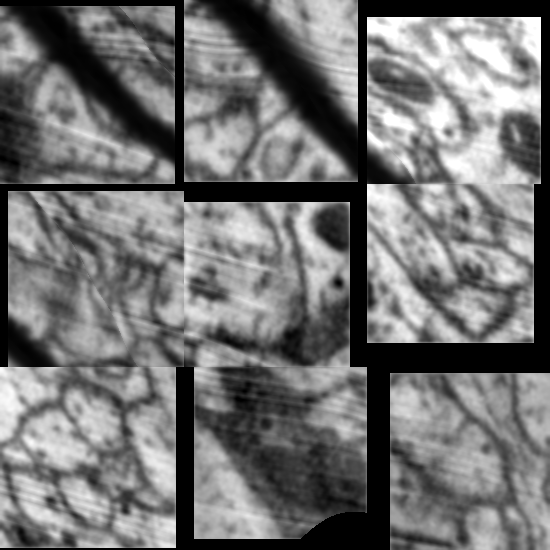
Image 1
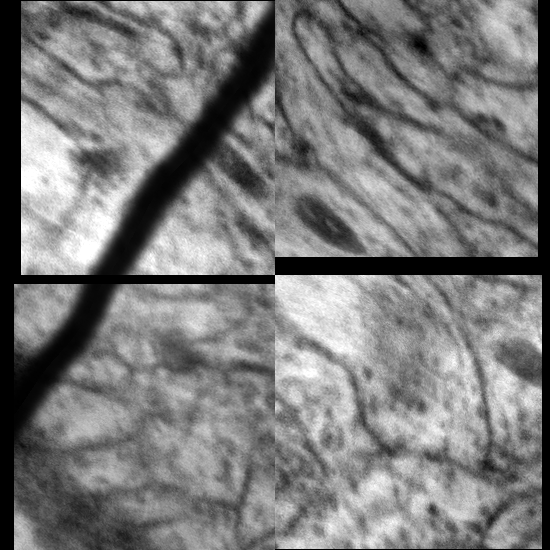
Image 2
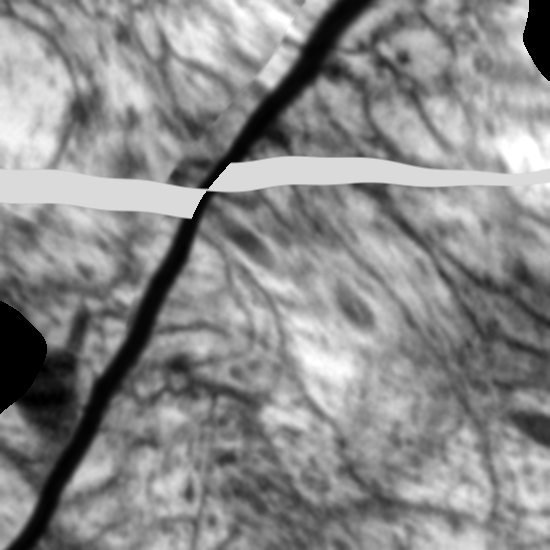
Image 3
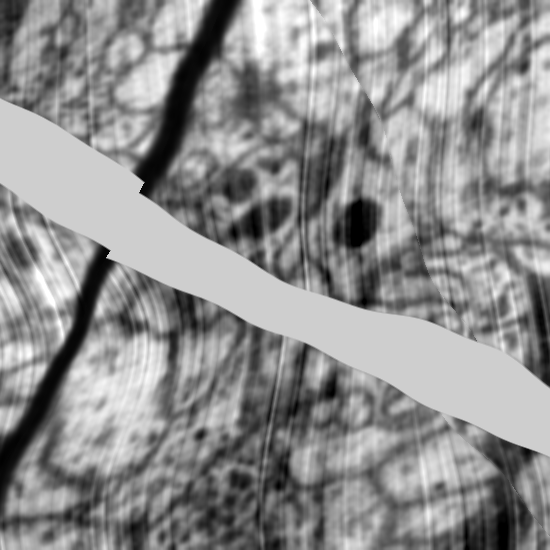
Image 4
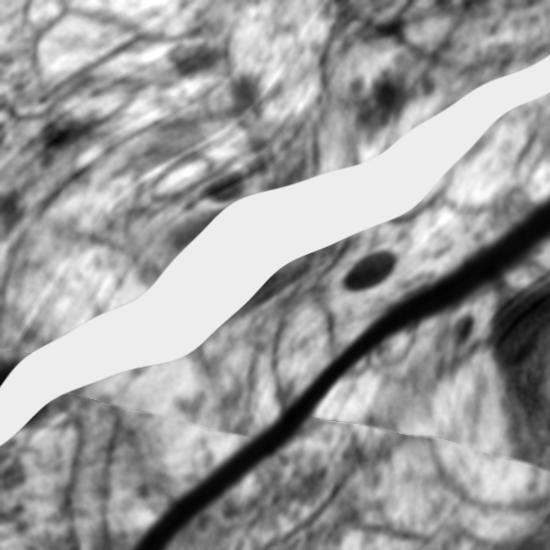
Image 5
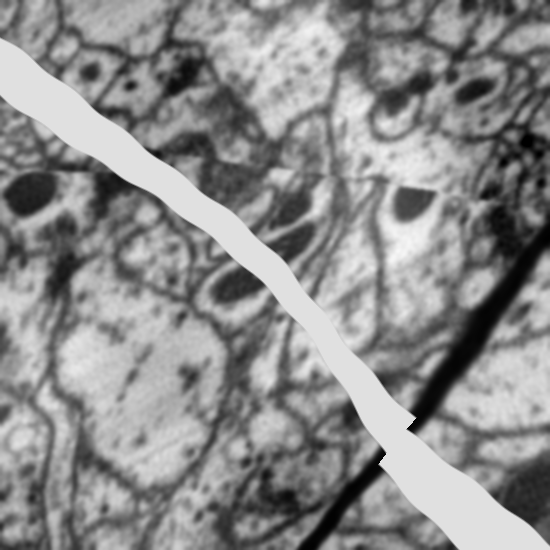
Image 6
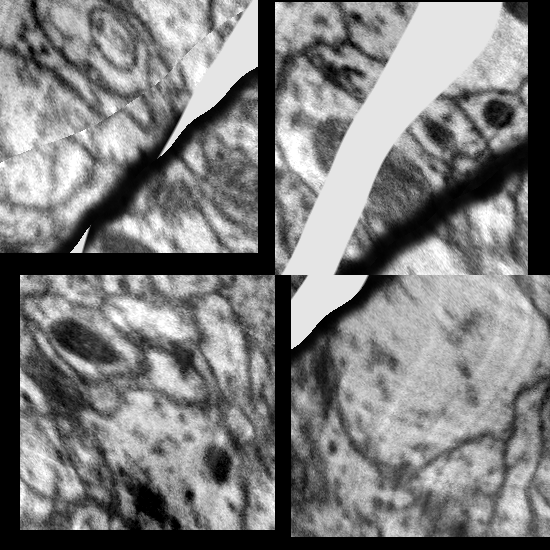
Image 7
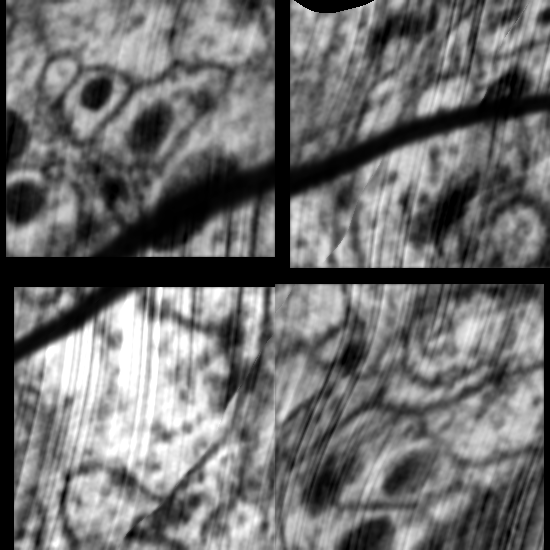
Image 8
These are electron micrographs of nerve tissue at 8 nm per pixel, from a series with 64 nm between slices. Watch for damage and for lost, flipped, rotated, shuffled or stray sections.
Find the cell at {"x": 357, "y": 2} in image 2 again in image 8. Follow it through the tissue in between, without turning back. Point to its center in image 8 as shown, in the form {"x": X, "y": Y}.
{"x": 95, "y": 96}

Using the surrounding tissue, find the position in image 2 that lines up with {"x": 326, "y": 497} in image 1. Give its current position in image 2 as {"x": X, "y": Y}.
{"x": 106, "y": 543}

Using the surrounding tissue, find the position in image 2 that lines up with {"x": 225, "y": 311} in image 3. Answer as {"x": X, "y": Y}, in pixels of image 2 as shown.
{"x": 221, "y": 265}

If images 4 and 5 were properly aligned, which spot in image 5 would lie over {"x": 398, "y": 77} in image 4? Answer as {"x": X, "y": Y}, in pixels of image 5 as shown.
{"x": 386, "y": 133}

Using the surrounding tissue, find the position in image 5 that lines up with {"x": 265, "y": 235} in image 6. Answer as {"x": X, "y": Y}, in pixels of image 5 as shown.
{"x": 193, "y": 202}

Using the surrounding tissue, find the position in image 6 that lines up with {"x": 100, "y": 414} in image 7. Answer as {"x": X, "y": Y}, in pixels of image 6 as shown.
{"x": 475, "y": 145}

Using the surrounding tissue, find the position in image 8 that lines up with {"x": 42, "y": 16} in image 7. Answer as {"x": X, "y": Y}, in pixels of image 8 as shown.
{"x": 496, "y": 333}

